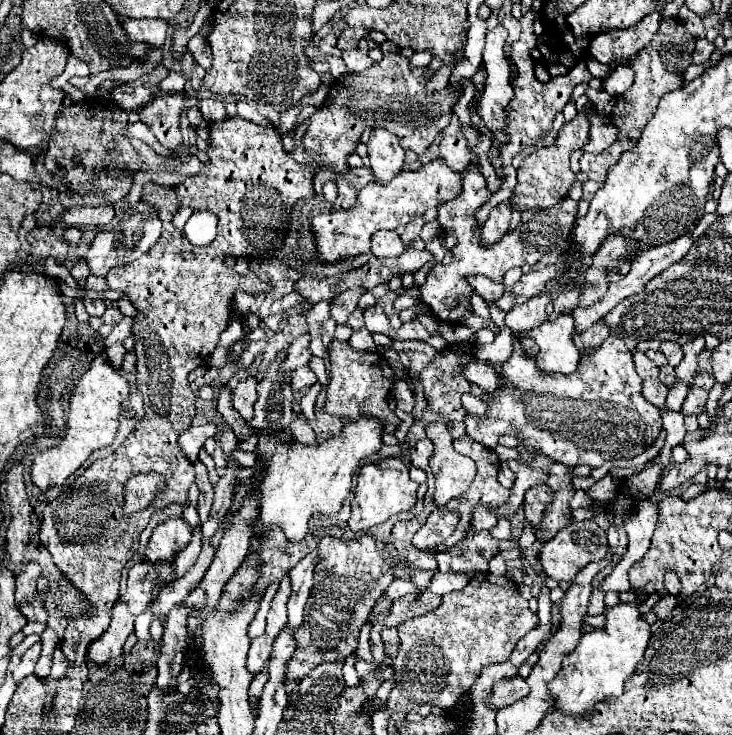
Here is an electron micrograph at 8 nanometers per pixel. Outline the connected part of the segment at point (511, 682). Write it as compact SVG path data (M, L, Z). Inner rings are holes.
M510 677L508 681L500 681L494 685L492 695L488 697L488 705L494 709L502 709L518 699L522 699L524 695L528 695L528 685L522 677Z

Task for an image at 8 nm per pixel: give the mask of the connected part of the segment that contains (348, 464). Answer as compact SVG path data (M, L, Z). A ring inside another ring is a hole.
M226 385L218 395L218 411L232 427L238 441L258 435L256 467L250 475L250 483L260 495L260 511L254 523L254 537L258 541L262 541L262 537L266 537L270 531L282 529L288 543L300 543L308 535L310 515L336 515L350 495L352 475L358 469L360 461L382 447L382 423L376 419L358 419L352 425L344 425L340 437L332 437L316 445L304 445L300 441L284 443L274 435L256 433L246 425L244 419L240 419L240 413L232 407L232 391ZM260 459L264 459L264 463L260 463Z

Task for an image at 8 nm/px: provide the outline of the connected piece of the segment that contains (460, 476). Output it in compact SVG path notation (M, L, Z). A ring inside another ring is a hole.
M428 423L424 431L434 443L434 455L430 463L436 479L434 503L444 507L452 497L460 497L464 491L468 491L472 479L476 477L476 463L454 451L452 437L444 423Z

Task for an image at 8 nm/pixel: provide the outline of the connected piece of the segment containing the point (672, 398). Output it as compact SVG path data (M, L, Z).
M676 381L676 383L670 387L668 399L666 399L666 407L672 409L672 411L680 411L682 401L686 399L686 393L688 393L688 385L682 383L682 381Z

